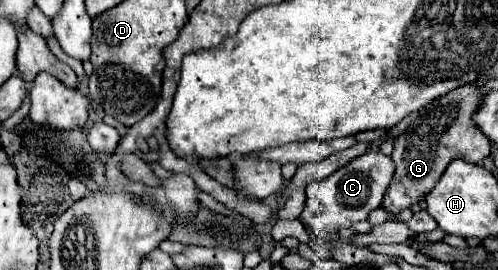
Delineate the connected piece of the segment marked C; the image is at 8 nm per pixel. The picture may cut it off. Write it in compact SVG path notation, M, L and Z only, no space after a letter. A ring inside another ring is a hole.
M369 151L345 167L337 169L333 175L315 181L307 187L307 203L305 211L301 213L301 221L323 241L323 243L339 243L341 227L351 227L357 221L367 221L367 215L381 207L381 199L391 183L393 167L391 159L381 151Z

